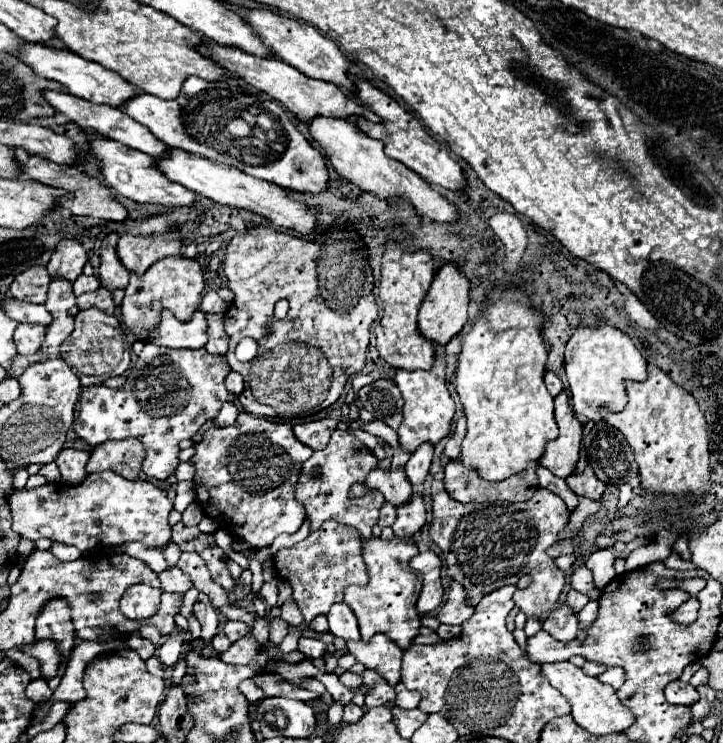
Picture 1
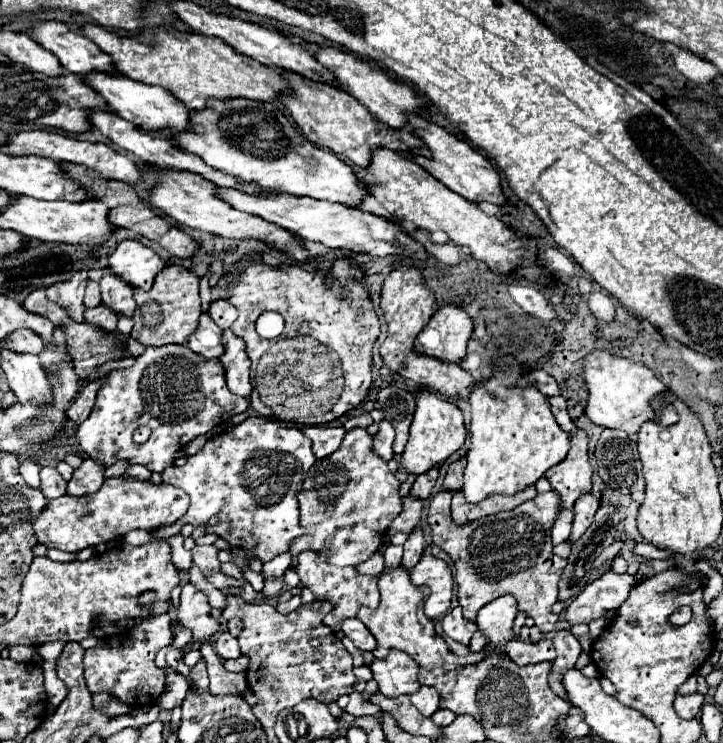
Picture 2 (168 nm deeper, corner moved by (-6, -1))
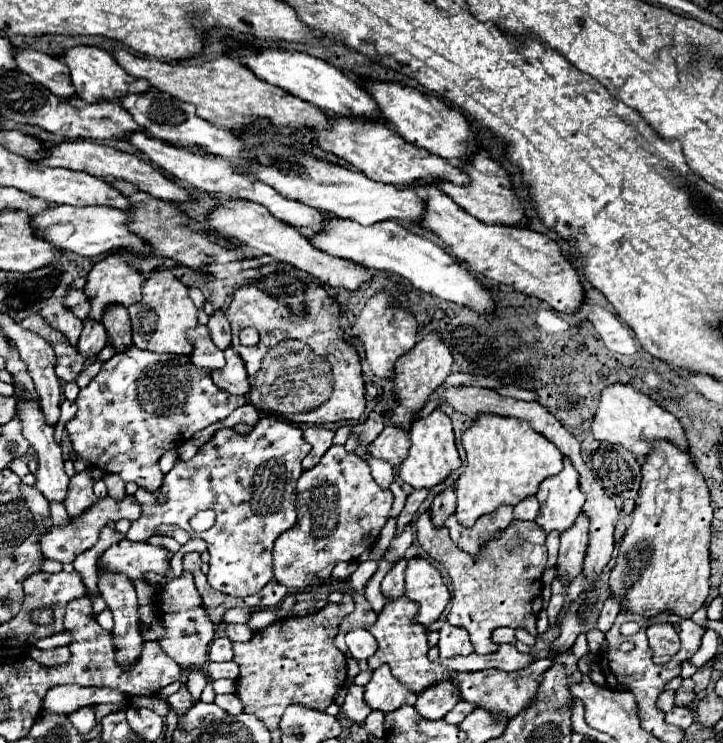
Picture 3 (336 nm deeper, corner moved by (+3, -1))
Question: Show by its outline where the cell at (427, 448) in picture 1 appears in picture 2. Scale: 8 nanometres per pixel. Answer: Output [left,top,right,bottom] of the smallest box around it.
[411,468,439,500]

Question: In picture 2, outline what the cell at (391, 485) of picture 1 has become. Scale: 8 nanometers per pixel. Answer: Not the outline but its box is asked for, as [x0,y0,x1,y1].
[389,496,423,534]

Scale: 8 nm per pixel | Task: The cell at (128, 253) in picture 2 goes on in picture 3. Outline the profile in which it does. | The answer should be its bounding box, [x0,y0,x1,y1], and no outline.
[84,252,146,320]

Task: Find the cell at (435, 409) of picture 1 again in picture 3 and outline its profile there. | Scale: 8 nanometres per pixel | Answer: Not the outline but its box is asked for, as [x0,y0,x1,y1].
[398,408,462,488]

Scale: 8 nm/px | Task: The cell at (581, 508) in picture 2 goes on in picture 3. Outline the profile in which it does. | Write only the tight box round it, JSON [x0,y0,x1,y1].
[558,512,590,580]

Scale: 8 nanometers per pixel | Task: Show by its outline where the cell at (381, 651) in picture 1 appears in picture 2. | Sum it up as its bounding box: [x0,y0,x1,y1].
[371,650,421,698]

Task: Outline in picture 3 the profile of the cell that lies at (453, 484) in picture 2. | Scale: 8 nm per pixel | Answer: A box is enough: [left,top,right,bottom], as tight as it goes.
[430,486,456,526]

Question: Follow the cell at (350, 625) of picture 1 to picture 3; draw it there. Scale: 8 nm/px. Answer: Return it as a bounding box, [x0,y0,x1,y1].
[344,628,378,660]

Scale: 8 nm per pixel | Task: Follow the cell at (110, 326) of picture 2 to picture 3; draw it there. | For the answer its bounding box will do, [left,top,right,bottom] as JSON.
[78,318,108,358]

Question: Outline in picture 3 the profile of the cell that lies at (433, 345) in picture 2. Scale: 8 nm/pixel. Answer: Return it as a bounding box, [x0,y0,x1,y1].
[392,334,452,428]

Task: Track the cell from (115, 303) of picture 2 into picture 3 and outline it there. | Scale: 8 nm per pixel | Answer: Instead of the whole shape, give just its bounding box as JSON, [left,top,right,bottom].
[102,306,132,352]

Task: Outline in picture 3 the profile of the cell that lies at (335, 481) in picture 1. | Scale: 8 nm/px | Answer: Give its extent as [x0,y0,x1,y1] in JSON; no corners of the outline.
[272,444,394,588]

